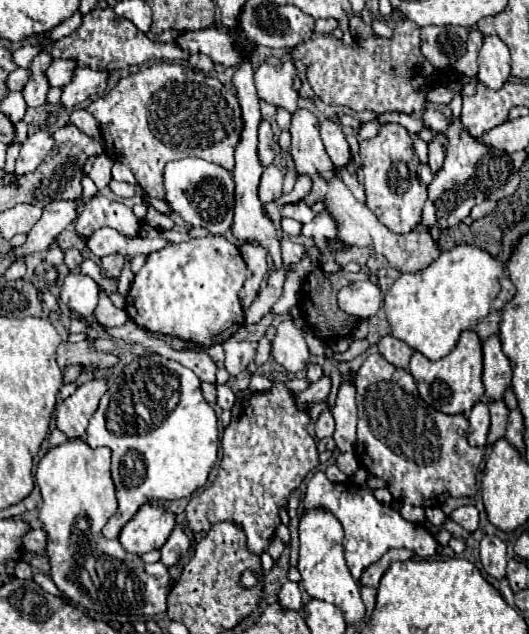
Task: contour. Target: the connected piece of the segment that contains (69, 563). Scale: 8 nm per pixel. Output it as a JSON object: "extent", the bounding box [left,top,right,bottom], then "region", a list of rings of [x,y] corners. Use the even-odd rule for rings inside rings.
{"extent":[36,439,170,617],"region":[[[68,439],[62,445],[50,447],[48,453],[38,463],[36,483],[42,493],[40,521],[44,523],[44,529],[48,533],[46,555],[52,565],[50,577],[64,597],[68,597],[76,607],[84,609],[84,613],[88,613],[90,617],[96,617],[98,613],[106,613],[106,611],[122,613],[122,615],[124,613],[154,615],[154,613],[166,611],[166,595],[168,595],[168,583],[170,583],[168,569],[160,561],[148,565],[138,555],[124,551],[118,541],[104,541],[104,537],[100,537],[100,529],[118,511],[116,487],[110,475],[110,449],[108,447],[92,449],[84,439]],[[80,515],[88,517],[90,521],[88,533],[76,527],[76,519]]]}

